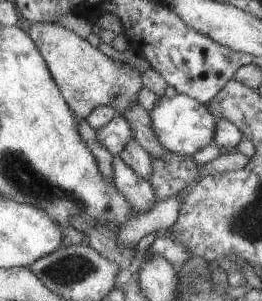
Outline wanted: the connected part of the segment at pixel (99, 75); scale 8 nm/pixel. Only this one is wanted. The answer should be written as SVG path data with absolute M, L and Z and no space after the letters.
M31 22L27 35L36 45L52 80L74 117L85 119L98 105L112 107L119 114L132 103L138 105L138 93L143 86L141 74L132 65L112 61L96 47L92 47L86 39L78 37L56 22Z

